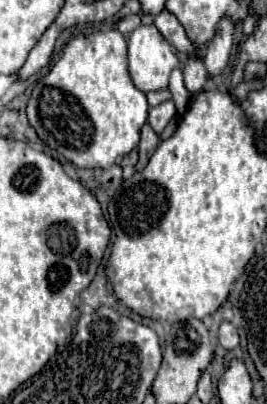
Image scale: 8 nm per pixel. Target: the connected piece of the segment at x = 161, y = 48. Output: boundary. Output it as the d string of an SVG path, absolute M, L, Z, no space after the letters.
M139 26L129 36L129 72L133 84L141 92L165 90L169 86L169 76L179 68L177 54L173 46L151 26Z

